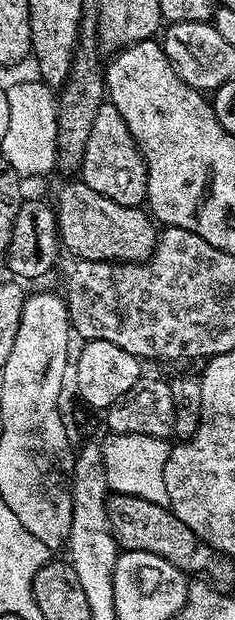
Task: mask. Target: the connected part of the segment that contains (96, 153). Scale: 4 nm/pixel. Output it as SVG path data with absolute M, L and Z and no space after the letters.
M104 102L97 111L89 140L85 145L85 154L81 169L81 179L89 186L89 190L97 190L105 198L130 208L140 207L147 198L147 167L143 156L135 145L133 134L129 134L129 126L125 126L125 118L117 114L117 110L109 102Z

